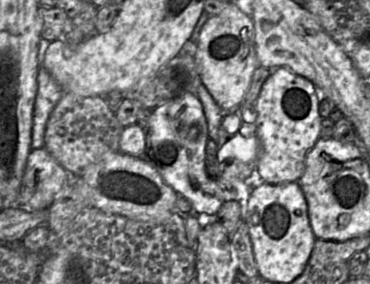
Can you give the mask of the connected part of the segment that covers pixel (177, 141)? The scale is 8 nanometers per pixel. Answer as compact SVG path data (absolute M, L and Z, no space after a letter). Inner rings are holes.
M182 91L175 99L165 102L152 110L151 116L149 118L149 123L145 130L146 132L146 150L144 153L144 158L159 172L164 182L169 185L179 196L185 197L192 206L192 211L195 214L205 214L207 216L215 216L222 204L225 202L225 191L218 186L214 181L210 180L205 172L205 148L206 143L209 139L207 122L204 115L203 107L197 98L197 96L190 91Z

